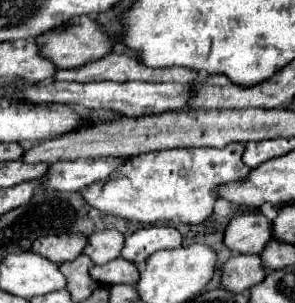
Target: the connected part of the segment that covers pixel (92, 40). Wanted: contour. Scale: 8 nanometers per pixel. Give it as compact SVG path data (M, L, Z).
M76 16L76 18L68 20L66 24L54 28L54 30L48 30L46 34L40 34L36 38L36 44L40 48L42 58L50 60L56 68L76 68L76 66L82 66L86 62L102 58L112 48L112 42L106 38L106 34L88 16Z

